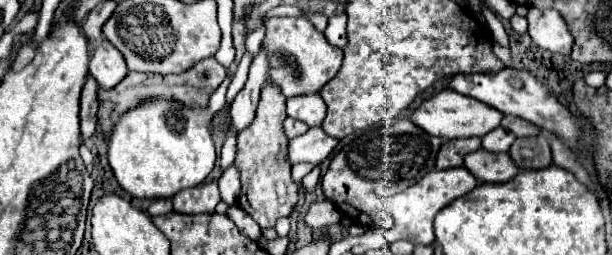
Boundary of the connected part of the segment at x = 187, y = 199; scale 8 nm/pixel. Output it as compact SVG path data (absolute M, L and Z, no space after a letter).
M201 184L201 188L191 188L185 192L177 192L173 198L173 210L183 214L199 214L199 212L213 212L219 202L217 184Z

